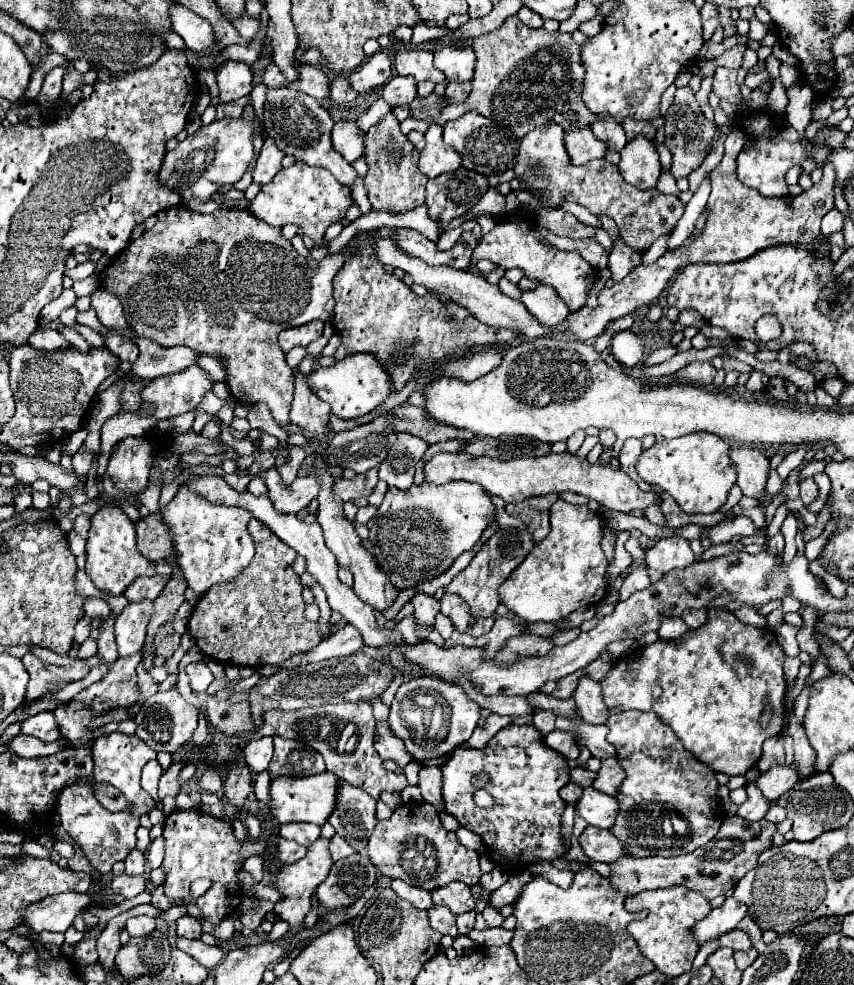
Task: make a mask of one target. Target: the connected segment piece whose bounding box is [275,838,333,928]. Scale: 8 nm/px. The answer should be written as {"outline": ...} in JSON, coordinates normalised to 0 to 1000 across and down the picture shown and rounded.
{"outline":[[[371,851],[371,855],[367,855],[362,859],[362,865],[359,865],[357,871],[352,871],[345,877],[336,877],[336,879],[331,879],[327,883],[327,887],[324,887],[324,904],[331,908],[331,914],[322,918],[322,928],[329,934],[338,936],[341,942],[350,942],[355,938],[357,928],[364,924],[364,908],[381,893],[388,879],[390,879],[390,873],[388,873],[388,867],[385,867],[385,853]]]}

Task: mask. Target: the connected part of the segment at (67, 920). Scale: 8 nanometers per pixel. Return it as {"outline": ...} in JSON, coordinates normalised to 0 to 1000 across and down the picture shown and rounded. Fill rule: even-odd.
{"outline":[[[74,906],[67,910],[57,910],[43,918],[36,918],[29,924],[27,938],[34,938],[39,946],[76,946],[85,940],[85,934],[109,918],[107,908],[88,908]]]}

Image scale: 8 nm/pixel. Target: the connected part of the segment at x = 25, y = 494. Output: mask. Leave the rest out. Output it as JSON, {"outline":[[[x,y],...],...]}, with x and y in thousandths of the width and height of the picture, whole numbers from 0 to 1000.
{"outline":[[[25,493],[25,502],[20,502],[20,510],[15,510],[15,514],[20,520],[36,516],[36,495],[34,493]]]}

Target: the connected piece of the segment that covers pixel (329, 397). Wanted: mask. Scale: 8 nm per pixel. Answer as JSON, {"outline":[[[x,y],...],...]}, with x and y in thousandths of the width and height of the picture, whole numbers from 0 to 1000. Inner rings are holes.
{"outline":[[[413,359],[413,361],[406,361],[392,368],[385,374],[371,374],[359,382],[359,390],[364,398],[376,402],[388,412],[388,418],[402,426],[411,426],[411,424],[432,420],[458,398],[456,382],[448,376],[448,372],[441,368],[441,363],[437,363],[437,359]]]}

